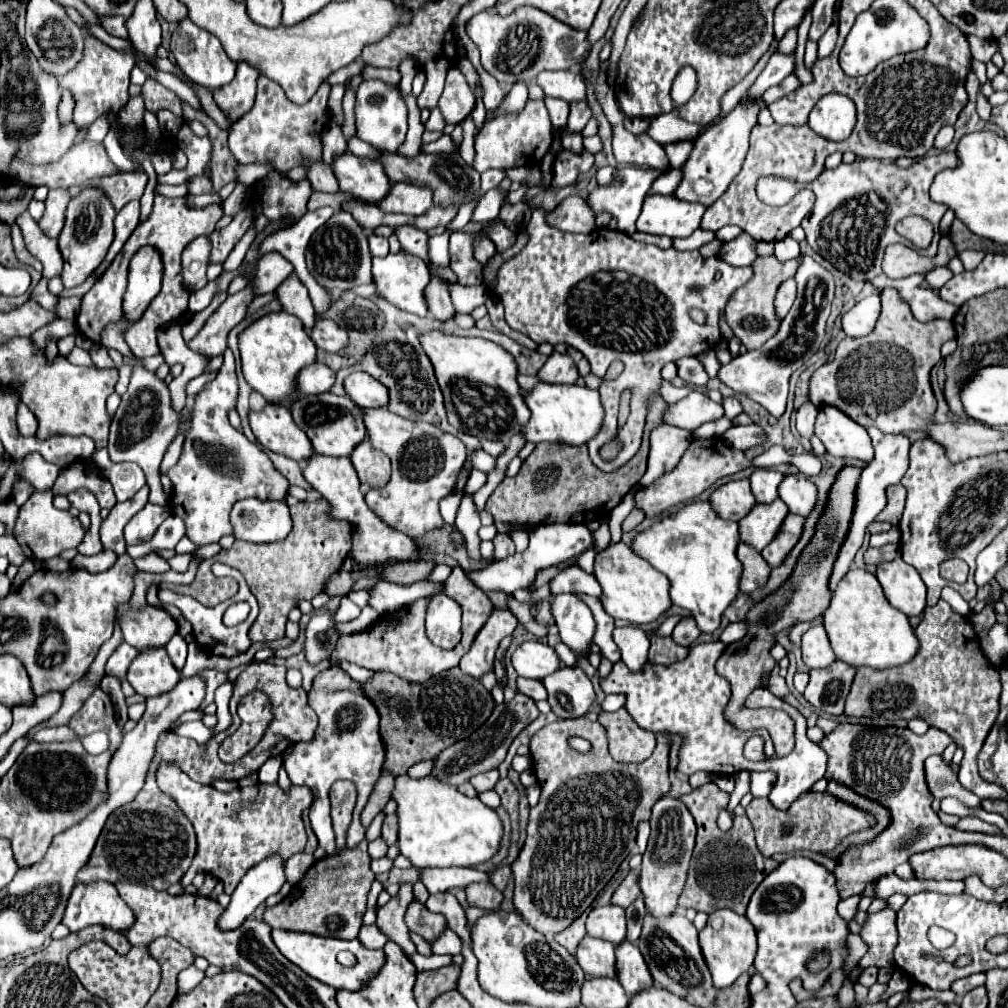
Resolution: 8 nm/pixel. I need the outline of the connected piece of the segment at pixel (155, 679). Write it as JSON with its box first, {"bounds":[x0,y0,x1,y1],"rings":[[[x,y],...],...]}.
{"bounds":[127,649,181,697],"rings":[[[143,649],[131,661],[127,681],[143,697],[163,695],[181,679],[175,665],[169,661],[165,649]]]}

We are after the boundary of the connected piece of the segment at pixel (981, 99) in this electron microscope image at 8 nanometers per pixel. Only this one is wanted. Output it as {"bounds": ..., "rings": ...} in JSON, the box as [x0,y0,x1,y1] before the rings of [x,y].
{"bounds":[976,86,992,120],"rings":[[[981,86],[979,87],[979,91],[977,92],[977,105],[976,110],[978,115],[983,120],[988,120],[991,116],[992,106],[988,102],[988,100],[981,93]]]}

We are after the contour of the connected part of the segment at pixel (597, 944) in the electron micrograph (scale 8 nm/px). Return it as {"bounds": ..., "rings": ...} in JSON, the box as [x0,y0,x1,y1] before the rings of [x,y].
{"bounds":[575,935,617,977],"rings":[[[585,935],[575,951],[575,959],[591,977],[617,977],[615,975],[615,945],[609,941],[593,939]]]}

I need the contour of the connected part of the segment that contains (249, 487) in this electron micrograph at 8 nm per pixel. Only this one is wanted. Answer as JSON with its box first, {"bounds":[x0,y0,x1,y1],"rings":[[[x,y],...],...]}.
{"bounds":[167,349,291,545],"rings":[[[225,349],[217,377],[195,395],[191,427],[185,433],[181,457],[177,465],[167,471],[173,483],[173,495],[169,499],[171,513],[185,521],[187,537],[197,545],[217,543],[223,535],[231,535],[229,513],[235,501],[251,495],[277,495],[277,501],[287,501],[289,495],[291,483],[273,467],[271,459],[241,431],[231,427],[227,411],[235,407],[235,399],[235,359],[231,349]]]}

